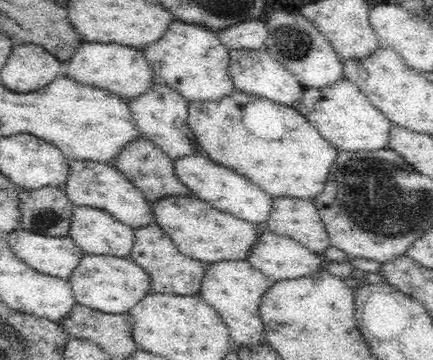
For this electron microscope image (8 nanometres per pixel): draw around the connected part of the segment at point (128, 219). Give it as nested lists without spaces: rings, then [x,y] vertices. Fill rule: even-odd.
[[[69,160],[70,177],[66,181],[63,191],[68,200],[77,207],[94,207],[112,215],[120,223],[136,230],[140,227],[156,224],[154,204],[145,199],[139,190],[126,176],[118,171],[114,165],[96,163],[95,161]]]

